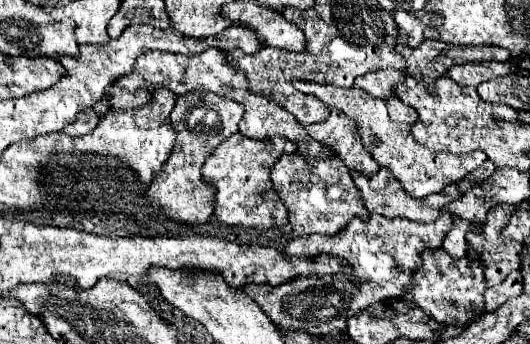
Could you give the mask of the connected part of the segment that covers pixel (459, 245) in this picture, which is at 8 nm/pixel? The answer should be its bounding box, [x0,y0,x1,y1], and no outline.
[444,218,482,258]

